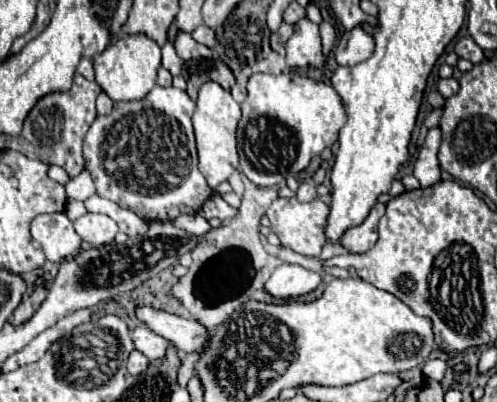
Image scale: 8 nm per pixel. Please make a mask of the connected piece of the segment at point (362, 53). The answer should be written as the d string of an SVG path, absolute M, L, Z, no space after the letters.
M356 25L352 31L344 31L338 47L336 47L336 61L338 65L358 65L374 53L374 37Z

